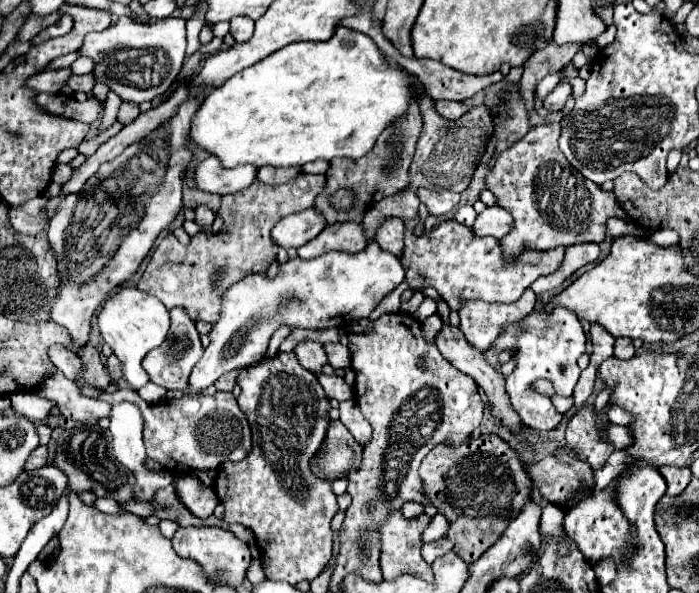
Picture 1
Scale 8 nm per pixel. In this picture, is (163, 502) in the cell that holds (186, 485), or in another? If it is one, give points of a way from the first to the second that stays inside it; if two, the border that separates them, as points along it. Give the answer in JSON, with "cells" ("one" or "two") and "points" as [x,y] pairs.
{"cells":"two","points":[[174,483],[177,487],[178,499],[181,499],[181,502],[197,518],[205,520],[213,515]]}

